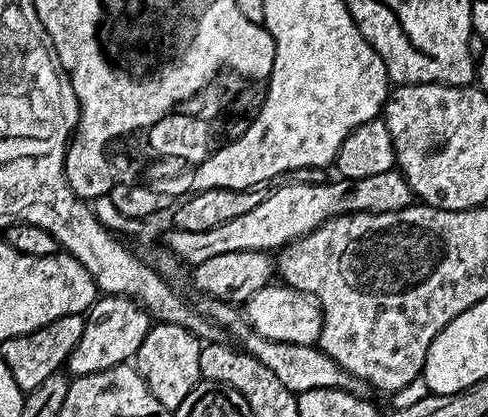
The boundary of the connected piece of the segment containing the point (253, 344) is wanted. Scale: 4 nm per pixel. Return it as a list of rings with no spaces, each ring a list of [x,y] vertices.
[[[207,298],[202,301],[203,308],[201,312],[206,319],[210,320],[212,325],[218,326],[220,329],[228,328],[251,355],[256,356],[265,366],[269,366],[269,370],[273,370],[273,374],[277,374],[277,378],[281,378],[281,382],[285,382],[285,386],[290,392],[300,393],[309,390],[325,390],[326,388],[344,388],[347,392],[358,393],[361,388],[361,382],[353,374],[349,374],[341,366],[337,366],[337,362],[333,362],[333,358],[329,358],[319,347],[309,344],[286,344],[285,342],[273,342],[266,340],[261,334],[257,334],[251,325],[247,323],[247,317],[242,311],[239,312],[234,303]]]

